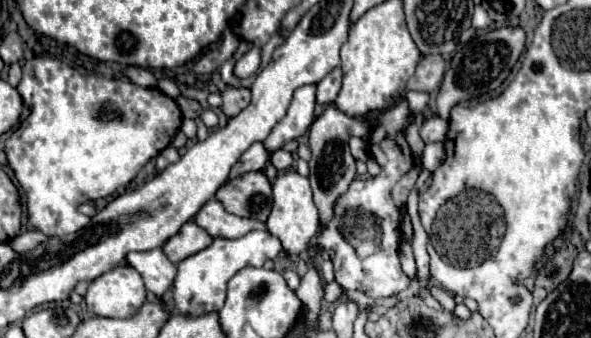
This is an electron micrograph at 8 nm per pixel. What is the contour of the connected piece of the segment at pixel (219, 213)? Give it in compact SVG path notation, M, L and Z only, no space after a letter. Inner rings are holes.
M209 200L195 216L195 222L207 230L209 236L221 236L221 238L241 238L243 234L251 232L251 230L263 230L265 224L255 222L255 220L247 220L247 218L239 218L235 214L225 212L225 208L221 206L221 202L217 200Z

